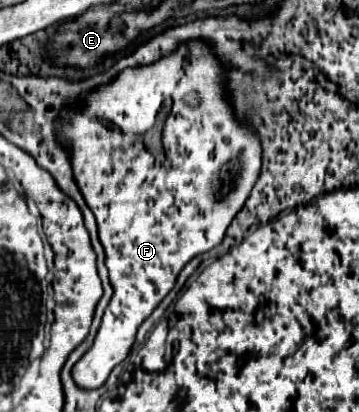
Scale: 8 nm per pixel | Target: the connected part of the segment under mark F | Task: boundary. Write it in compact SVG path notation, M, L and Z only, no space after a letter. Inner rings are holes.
M191 41L191 43L181 45L177 51L165 55L163 59L159 59L157 63L153 63L153 65L149 65L149 67L125 69L125 71L123 71L115 81L111 81L109 85L103 85L103 87L95 89L95 91L87 97L87 101L85 101L83 107L79 107L79 109L65 109L63 115L55 121L57 133L63 133L63 135L59 135L59 139L63 139L63 143L69 143L69 145L71 145L73 175L75 175L75 181L77 181L77 185L79 185L79 189L81 189L81 193L83 193L87 205L89 205L89 209L93 211L93 215L95 215L95 219L97 219L99 239L101 239L101 245L103 245L103 249L105 249L105 265L107 265L107 269L109 269L109 279L111 279L111 285L113 285L113 297L111 297L111 301L109 301L109 305L107 305L107 309L105 309L105 313L103 313L103 321L101 321L101 327L99 327L99 331L97 331L97 335L95 335L95 341L93 341L91 349L89 349L89 351L79 359L79 363L73 367L73 379L75 379L75 383L77 383L79 387L83 387L83 389L97 389L97 387L101 387L101 385L107 381L107 377L109 377L109 373L113 371L113 367L119 365L119 363L129 355L129 349L131 349L131 345L133 345L133 341L135 341L135 333L137 333L139 325L153 313L153 309L161 303L161 299L173 289L175 279L177 279L179 271L183 269L183 265L185 265L187 261L191 261L193 257L197 257L197 255L201 255L201 253L213 249L215 245L219 245L219 243L223 241L229 223L231 223L233 217L239 213L239 209L245 205L245 201L247 201L247 197L249 197L253 185L255 185L255 181L257 181L257 177L259 177L259 169L261 169L261 147L259 147L259 139L257 139L253 127L249 127L247 123L239 123L239 121L235 119L233 109L231 109L231 105L229 105L225 93L221 93L221 89L223 89L223 87L221 87L221 69L219 69L217 57L215 57L215 55L211 53L211 49L209 49L207 45L203 45L201 41ZM191 91L197 95L197 105L189 105L189 103L187 103L187 97L191 95ZM213 119L217 121L217 123L215 123L215 133L213 133L213 127L211 127L211 123L209 123L209 121L213 121ZM153 129L159 129L159 133L161 133L161 137L159 137L159 139L161 139L161 149L157 149L157 151L155 151L155 149L149 149L149 147L145 145L145 141L139 139L141 135L145 135L145 133L149 133L149 131L153 131ZM225 167L227 167L227 171L233 171L233 181L235 181L235 185L231 185L229 189L223 189L223 185L221 185L221 169L225 169Z

